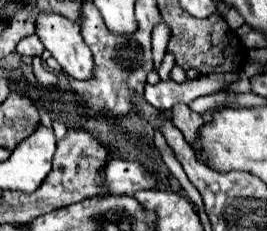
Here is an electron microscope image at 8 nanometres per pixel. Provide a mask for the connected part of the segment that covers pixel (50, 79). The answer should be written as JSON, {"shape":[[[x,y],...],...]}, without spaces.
{"shape":[[[41,55],[35,56],[32,60],[34,75],[35,75],[35,85],[43,88],[53,88],[57,89],[59,86],[59,80],[56,75],[48,72],[42,67]]]}

